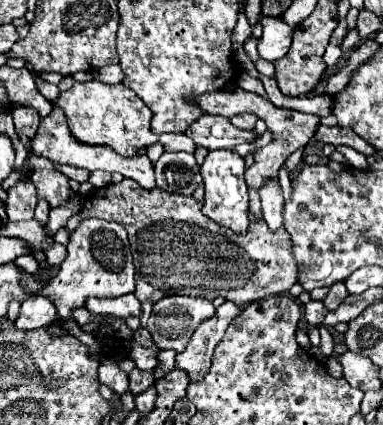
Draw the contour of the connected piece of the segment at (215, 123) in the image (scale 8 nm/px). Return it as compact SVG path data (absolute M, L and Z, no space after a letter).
M202 115L200 119L196 119L186 129L186 135L196 145L206 149L220 149L220 147L234 149L240 143L258 139L256 131L242 131L234 127L226 117L212 117L212 115Z

